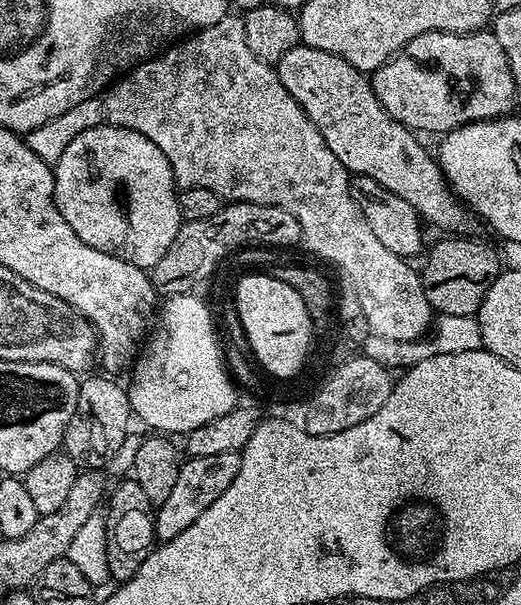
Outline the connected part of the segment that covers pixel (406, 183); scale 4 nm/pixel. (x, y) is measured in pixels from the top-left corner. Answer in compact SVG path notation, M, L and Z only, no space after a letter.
M303 42L294 50L286 50L274 67L282 86L302 106L310 122L318 126L322 138L326 138L326 146L334 150L334 158L342 162L349 174L374 178L378 186L410 202L421 221L429 220L444 231L441 233L457 236L475 233L477 217L449 188L437 157L420 145L421 137L417 133L386 114L365 73L342 58L326 54L326 50L314 50Z

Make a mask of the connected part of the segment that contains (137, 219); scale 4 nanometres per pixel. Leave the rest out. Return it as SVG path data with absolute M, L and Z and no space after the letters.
M107 122L97 123L93 127L82 130L82 134L78 134L74 138L74 142L70 142L70 146L66 146L66 150L62 150L62 158L58 158L58 162L54 165L54 175L56 181L52 196L56 199L58 210L62 214L62 218L66 218L70 230L74 230L74 234L78 234L78 238L82 238L82 242L86 242L86 246L94 246L94 250L102 250L106 254L122 258L126 262L145 270L153 268L162 258L162 254L166 254L166 250L170 250L170 242L174 242L182 223L180 202L176 189L177 183L170 162L166 162L166 154L162 154L162 150L158 150L158 146L154 146L154 142L150 142L150 138L146 138L129 128L118 128L116 125Z

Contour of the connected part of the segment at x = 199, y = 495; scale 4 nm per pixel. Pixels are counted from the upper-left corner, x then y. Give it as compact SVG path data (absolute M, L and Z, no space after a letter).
M239 452L230 454L206 454L205 456L194 456L185 459L178 470L178 479L171 492L170 498L162 502L155 509L156 514L156 540L163 542L170 538L178 538L186 526L194 526L194 521L198 519L206 510L210 510L218 494L238 478L238 470L242 466L242 458Z

